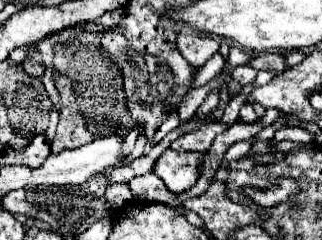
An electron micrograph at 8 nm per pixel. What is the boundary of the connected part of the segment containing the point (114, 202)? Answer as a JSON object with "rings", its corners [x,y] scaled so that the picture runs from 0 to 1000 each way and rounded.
{"rings":[[[370,763],[335,775],[326,796],[332,867],[376,867],[413,833],[398,767]]]}

